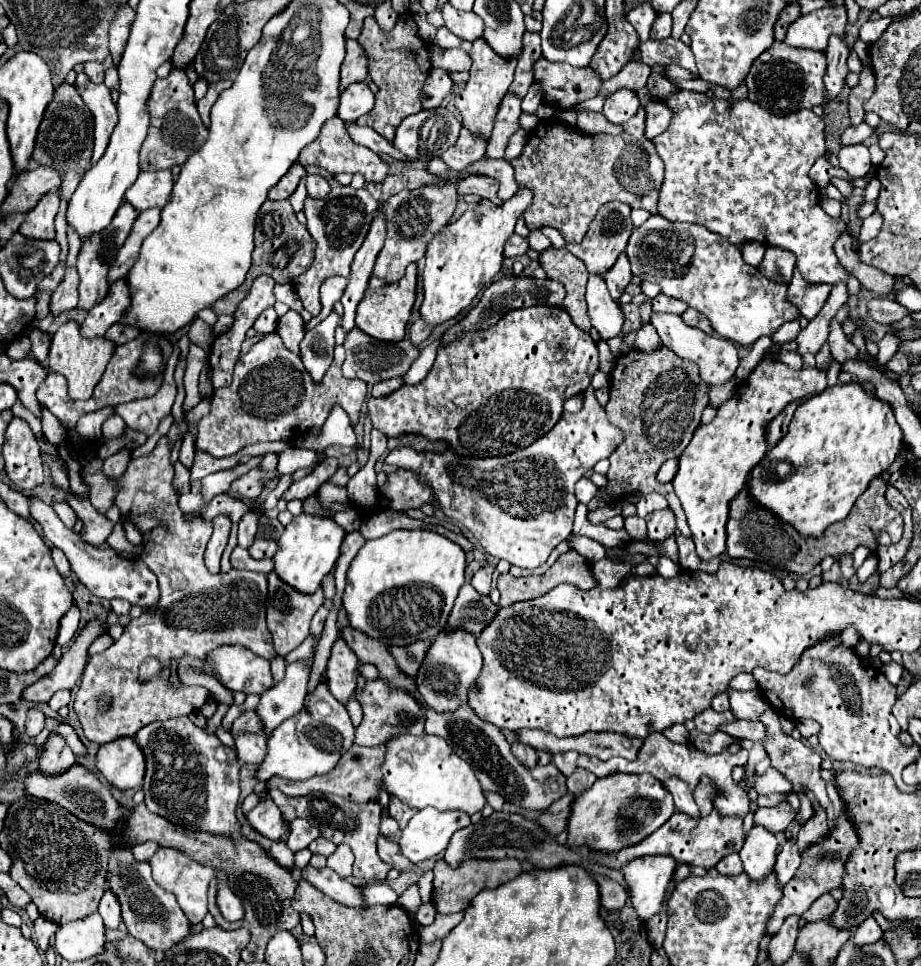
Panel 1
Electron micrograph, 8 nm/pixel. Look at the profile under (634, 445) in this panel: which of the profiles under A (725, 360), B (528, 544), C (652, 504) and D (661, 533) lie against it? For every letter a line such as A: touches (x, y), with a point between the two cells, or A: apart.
A: touches (690, 361)
B: touches (617, 428)
C: touches (660, 495)
D: touches (674, 516)

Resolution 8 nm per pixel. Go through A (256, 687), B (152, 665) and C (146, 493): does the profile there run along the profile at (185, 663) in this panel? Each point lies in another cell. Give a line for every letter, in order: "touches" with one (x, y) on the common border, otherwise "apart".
A: touches (216, 679)
B: apart
C: touches (196, 685)

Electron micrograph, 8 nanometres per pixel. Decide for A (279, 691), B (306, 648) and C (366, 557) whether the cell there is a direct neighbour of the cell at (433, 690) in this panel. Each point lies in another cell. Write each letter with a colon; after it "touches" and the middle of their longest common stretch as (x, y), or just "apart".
A: apart
B: apart
C: touches (438, 633)

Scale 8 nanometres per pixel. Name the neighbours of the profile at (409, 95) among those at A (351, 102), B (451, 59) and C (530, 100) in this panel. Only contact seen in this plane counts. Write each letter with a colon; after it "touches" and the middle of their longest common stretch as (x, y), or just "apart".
A: touches (369, 111)
B: touches (429, 55)
C: apart

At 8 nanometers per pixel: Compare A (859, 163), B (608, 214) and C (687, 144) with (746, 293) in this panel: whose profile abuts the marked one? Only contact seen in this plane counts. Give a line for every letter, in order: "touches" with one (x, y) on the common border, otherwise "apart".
A: apart
B: touches (628, 240)
C: touches (700, 225)

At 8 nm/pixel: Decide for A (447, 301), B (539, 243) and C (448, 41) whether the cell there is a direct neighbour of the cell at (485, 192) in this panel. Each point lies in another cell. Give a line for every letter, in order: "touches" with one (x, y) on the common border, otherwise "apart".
A: touches (492, 201)
B: apart
C: apart

